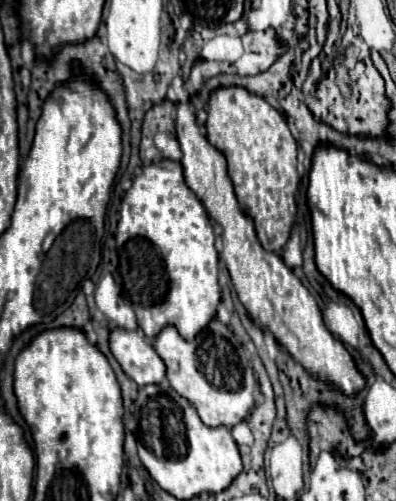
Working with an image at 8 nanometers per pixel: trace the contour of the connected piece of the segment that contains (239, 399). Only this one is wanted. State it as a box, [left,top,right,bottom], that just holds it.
[153,318,255,428]

